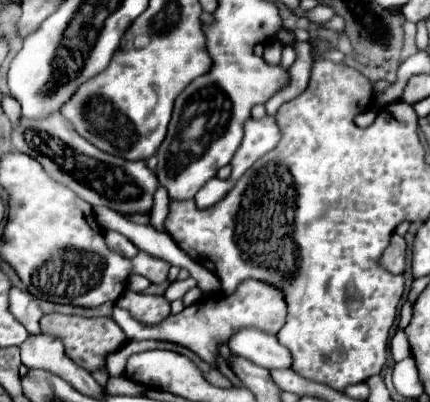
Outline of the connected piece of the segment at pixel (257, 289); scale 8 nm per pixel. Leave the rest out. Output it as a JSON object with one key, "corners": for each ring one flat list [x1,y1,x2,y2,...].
{"corners":[[255,280,241,282,235,294,231,296,223,296,223,294,203,296,201,302,183,308,179,314,171,314,163,322,151,326,137,322,127,310,119,306,113,308,113,320,117,318,115,322,125,332,127,340,165,340,165,342,181,344,193,350,195,354,199,354,211,366,215,366,217,346,221,342,227,342,227,338,235,330,239,330,239,326,257,326,261,330,267,330,269,334,277,334,285,322,285,316,287,316,287,304,283,294,279,294,279,290,267,286,265,282,255,282]]}

